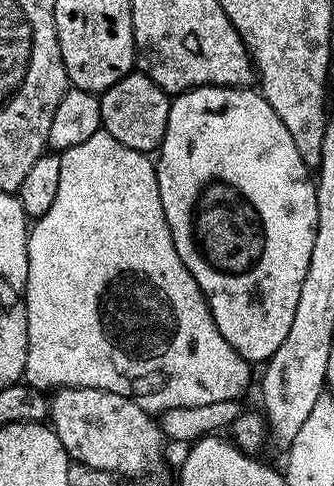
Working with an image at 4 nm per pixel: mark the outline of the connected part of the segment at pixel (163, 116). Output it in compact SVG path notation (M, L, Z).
M131 73L125 75L116 85L112 85L100 95L100 117L102 130L107 131L120 145L128 145L128 149L136 149L143 153L157 152L162 145L162 138L168 125L171 96L156 81L147 75Z

